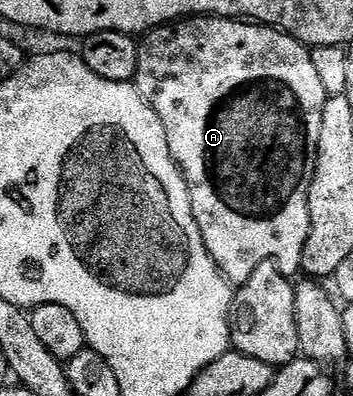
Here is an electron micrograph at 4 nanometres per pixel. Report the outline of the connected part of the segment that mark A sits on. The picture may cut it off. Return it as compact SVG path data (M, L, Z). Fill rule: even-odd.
M189 16L183 20L155 26L143 35L139 48L138 68L134 79L136 91L148 101L150 108L154 108L154 112L158 112L158 120L162 120L162 128L166 128L166 144L170 144L172 158L179 166L180 173L184 175L188 185L190 204L194 212L194 220L198 224L198 232L202 232L206 252L210 252L214 264L224 275L224 279L233 287L239 288L246 280L250 280L250 276L254 276L254 268L258 268L258 264L263 262L273 262L278 272L283 274L299 275L302 252L306 248L306 240L310 232L308 193L316 167L318 132L322 128L322 108L329 98L326 88L322 88L318 71L314 68L312 50L277 27L257 24L251 20L215 16Z

